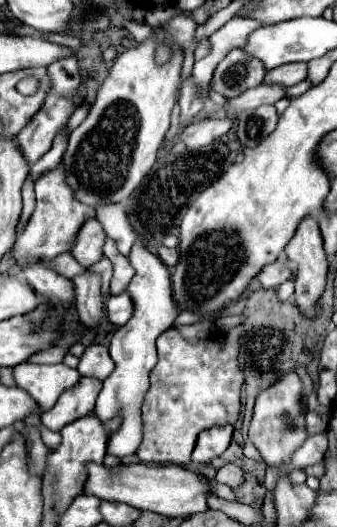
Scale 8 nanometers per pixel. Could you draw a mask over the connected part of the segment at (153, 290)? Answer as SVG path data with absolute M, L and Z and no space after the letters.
M137 235L137 241L133 243L133 249L129 253L129 261L135 269L135 277L131 279L127 291L133 297L133 317L117 329L117 333L111 339L111 347L109 347L109 355L115 363L113 373L103 381L103 389L97 397L97 407L95 407L95 415L99 415L101 421L111 419L113 415L121 415L123 423L117 431L111 433L109 443L107 443L107 453L117 455L117 457L125 457L137 451L139 443L141 443L141 401L143 401L143 393L149 389L149 371L153 369L153 365L157 363L157 351L155 351L155 339L169 327L173 327L173 321L179 315L179 307L173 301L173 291L171 291L171 273L169 269L163 265L163 261L147 251L147 247L143 245L141 237Z

